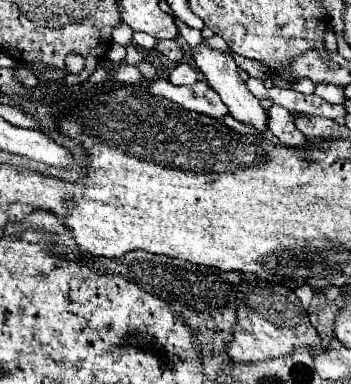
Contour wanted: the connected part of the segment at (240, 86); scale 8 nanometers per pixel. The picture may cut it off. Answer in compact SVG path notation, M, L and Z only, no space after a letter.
M199 44L199 48L193 50L193 58L195 58L197 68L199 68L199 70L203 72L203 76L207 78L207 84L221 96L221 100L223 100L225 106L229 108L229 114L231 114L235 120L253 126L253 128L257 130L257 134L263 136L263 134L267 132L267 120L269 120L269 118L267 118L267 110L261 106L259 98L255 98L255 96L249 92L247 84L239 78L239 74L237 74L237 64L233 62L233 58L231 58L229 54L225 54L225 52L211 50L211 48L207 48L205 44Z

